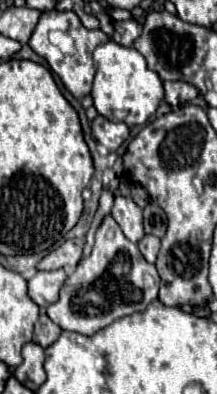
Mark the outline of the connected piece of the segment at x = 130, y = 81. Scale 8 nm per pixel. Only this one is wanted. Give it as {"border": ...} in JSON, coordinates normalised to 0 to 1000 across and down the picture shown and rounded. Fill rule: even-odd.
{"border":[[[498,102],[433,127],[433,213],[424,213],[424,254],[433,274],[461,294],[516,310],[571,310],[590,320],[654,320],[737,269],[756,249],[756,223],[719,183],[682,178],[664,142],[618,122],[571,122]]]}

